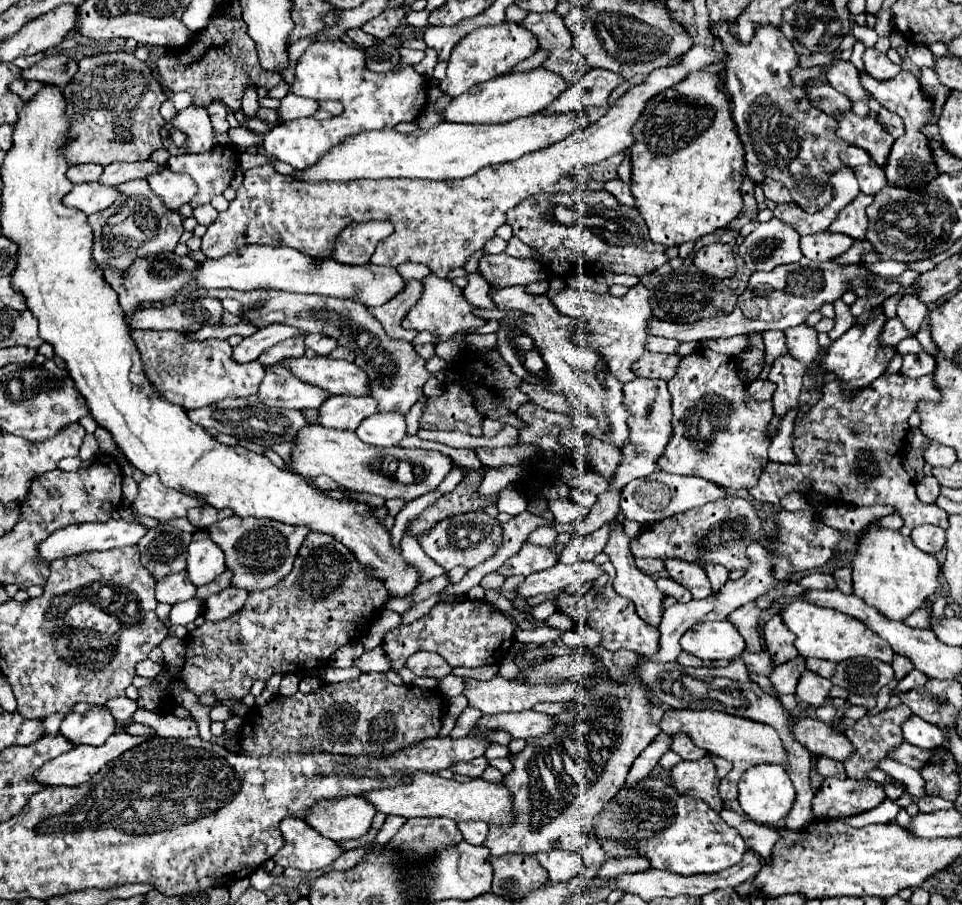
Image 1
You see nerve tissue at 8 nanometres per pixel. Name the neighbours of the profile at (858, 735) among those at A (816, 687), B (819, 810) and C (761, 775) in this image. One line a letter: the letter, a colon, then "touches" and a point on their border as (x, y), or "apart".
A: apart
B: touches (855, 779)
C: apart

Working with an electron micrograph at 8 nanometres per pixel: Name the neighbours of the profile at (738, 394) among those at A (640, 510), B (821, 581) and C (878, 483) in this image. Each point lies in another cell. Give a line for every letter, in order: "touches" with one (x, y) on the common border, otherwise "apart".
A: touches (690, 475)
B: apart
C: touches (760, 476)

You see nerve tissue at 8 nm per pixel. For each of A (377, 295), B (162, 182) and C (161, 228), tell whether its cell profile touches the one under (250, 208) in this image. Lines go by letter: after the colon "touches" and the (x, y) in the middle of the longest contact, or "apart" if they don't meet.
A: touches (271, 246)
B: apart
C: apart

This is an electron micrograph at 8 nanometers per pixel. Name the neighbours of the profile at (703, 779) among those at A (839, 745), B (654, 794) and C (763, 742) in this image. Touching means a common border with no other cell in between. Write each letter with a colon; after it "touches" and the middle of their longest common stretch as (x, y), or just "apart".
A: apart
B: touches (694, 797)
C: touches (719, 793)

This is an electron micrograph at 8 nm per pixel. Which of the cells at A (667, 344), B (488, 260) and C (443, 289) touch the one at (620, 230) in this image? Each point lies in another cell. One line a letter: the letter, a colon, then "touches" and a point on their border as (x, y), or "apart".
A: apart
B: touches (545, 268)
C: apart

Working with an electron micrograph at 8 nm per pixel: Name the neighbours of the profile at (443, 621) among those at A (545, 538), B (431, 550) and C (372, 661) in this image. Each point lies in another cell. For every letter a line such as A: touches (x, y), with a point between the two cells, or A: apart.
A: apart
B: apart
C: touches (385, 657)

